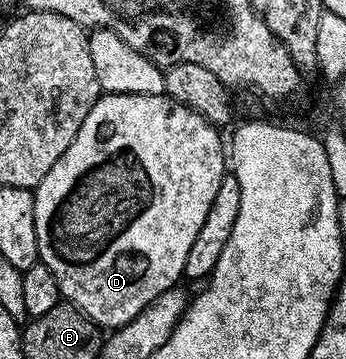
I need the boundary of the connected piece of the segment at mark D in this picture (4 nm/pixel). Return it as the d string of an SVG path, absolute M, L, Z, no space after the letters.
M104 94L90 108L86 120L82 120L82 128L78 128L78 136L58 156L58 164L46 172L46 176L36 186L34 191L34 228L38 232L38 252L40 261L54 272L54 280L58 280L60 297L65 303L78 307L81 312L97 326L111 332L120 326L125 326L142 308L150 305L158 296L162 296L172 286L181 281L186 264L186 256L194 245L194 239L202 229L202 223L210 213L210 204L214 204L222 180L226 176L226 146L220 143L221 131L212 123L207 122L198 112L186 108L180 102L175 102L167 94L146 96L145 94Z

